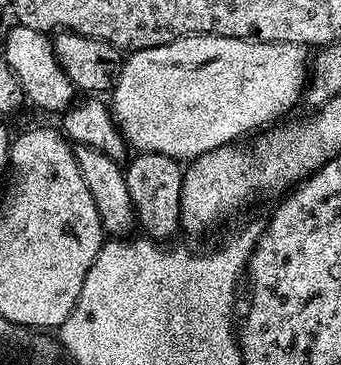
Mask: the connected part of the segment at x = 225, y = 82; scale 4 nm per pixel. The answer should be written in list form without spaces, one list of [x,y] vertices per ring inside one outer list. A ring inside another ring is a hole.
[[[185,36],[176,42],[168,42],[164,46],[145,48],[139,52],[129,53],[122,61],[122,69],[118,72],[118,79],[114,82],[112,95],[108,104],[112,109],[112,115],[118,125],[122,136],[131,149],[138,152],[151,152],[152,154],[168,154],[168,158],[179,162],[195,160],[197,156],[208,154],[217,148],[223,148],[226,144],[233,144],[245,132],[254,132],[257,128],[265,129],[280,116],[284,115],[298,99],[303,99],[304,89],[308,84],[308,56],[307,49],[301,44],[269,44],[263,40],[241,40],[240,38],[228,38],[227,36]]]

